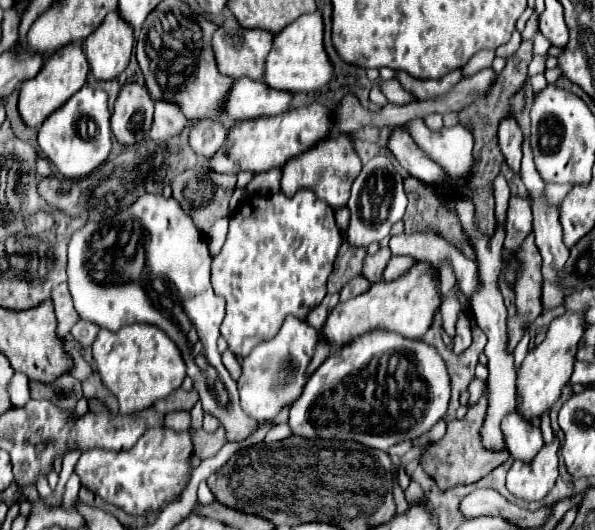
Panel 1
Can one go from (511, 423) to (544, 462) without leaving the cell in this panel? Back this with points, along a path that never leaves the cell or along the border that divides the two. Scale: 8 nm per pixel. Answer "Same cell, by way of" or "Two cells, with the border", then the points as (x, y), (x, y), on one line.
Two cells, with the border (514, 461), (521, 460), (522, 462), (531, 462), (536, 457), (536, 454), (538, 454), (538, 452), (542, 450), (545, 444)

